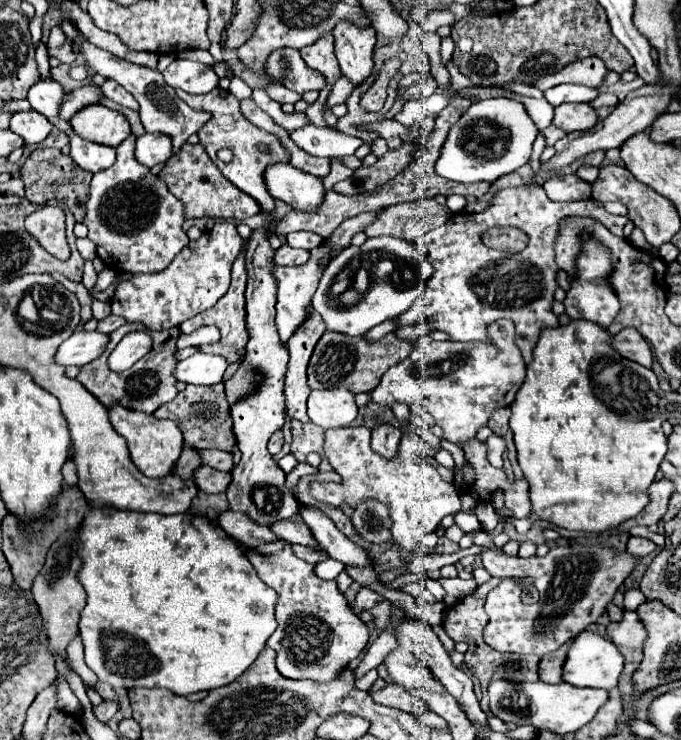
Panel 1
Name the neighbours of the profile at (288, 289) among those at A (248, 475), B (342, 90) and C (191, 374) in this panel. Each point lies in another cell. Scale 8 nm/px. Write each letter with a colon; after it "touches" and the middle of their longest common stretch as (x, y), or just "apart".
A: touches (275, 306)
B: apart
C: apart

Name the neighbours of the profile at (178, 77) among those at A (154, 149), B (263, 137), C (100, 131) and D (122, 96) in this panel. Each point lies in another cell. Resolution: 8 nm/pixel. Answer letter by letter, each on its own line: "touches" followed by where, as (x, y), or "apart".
A: apart
B: touches (195, 93)
C: apart
D: apart

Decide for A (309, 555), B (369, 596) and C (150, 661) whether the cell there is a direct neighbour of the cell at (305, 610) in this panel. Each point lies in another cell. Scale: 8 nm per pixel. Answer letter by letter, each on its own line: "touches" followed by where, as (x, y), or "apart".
A: touches (300, 557)
B: touches (353, 610)
C: touches (270, 588)

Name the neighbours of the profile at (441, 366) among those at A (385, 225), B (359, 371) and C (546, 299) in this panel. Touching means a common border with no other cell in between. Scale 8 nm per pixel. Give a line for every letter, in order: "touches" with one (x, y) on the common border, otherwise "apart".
A: apart
B: touches (391, 366)
C: touches (488, 337)

